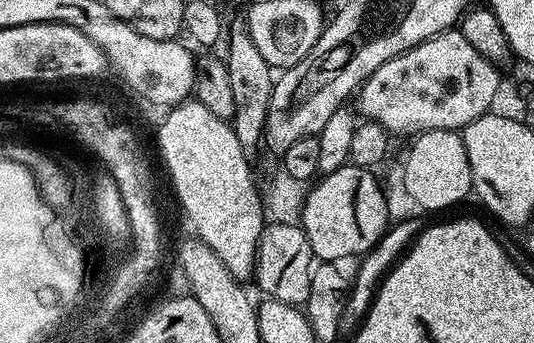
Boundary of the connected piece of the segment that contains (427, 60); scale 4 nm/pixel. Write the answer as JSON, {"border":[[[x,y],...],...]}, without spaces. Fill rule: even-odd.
{"border":[[[453,27],[445,29],[443,33],[426,39],[421,45],[416,45],[410,51],[406,51],[402,55],[398,55],[386,63],[382,63],[382,67],[378,67],[378,71],[371,73],[358,90],[358,98],[360,97],[360,109],[358,108],[358,113],[361,118],[376,121],[390,135],[396,135],[396,133],[412,133],[411,135],[419,135],[426,132],[428,129],[450,129],[460,131],[463,130],[465,125],[469,125],[475,117],[480,117],[493,108],[492,100],[495,99],[496,92],[500,89],[500,72],[501,70],[497,68],[497,66],[486,60],[482,55],[478,55],[478,51],[474,51],[474,47],[470,47],[470,43],[466,43],[466,39],[460,34],[459,28]]]}

